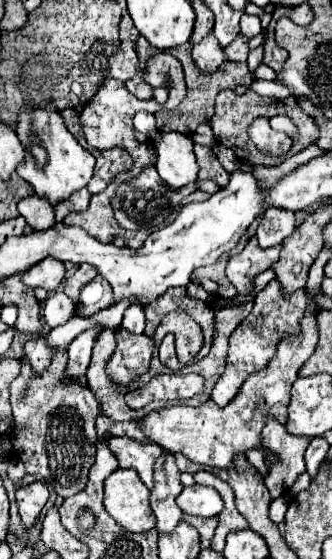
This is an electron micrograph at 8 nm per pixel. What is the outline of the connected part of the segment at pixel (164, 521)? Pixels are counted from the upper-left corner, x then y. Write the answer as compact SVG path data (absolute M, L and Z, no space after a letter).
M162 454L154 466L154 488L150 490L150 506L156 514L158 532L174 532L174 526L182 522L182 510L178 510L176 496L182 490L180 472L172 454Z

